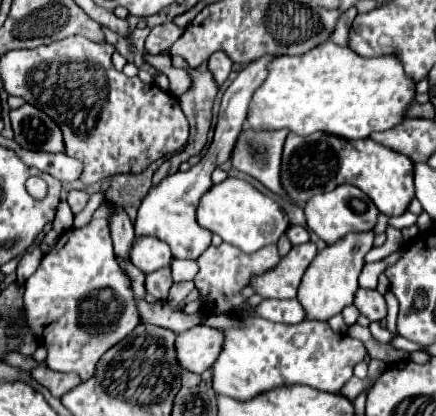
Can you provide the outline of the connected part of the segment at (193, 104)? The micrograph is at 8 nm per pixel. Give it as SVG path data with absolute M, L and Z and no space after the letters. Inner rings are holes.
M179 56L172 58L172 65L176 68L189 69L189 73L191 73L193 77L193 87L191 87L187 93L183 93L183 97L179 97L181 109L183 109L185 117L189 119L191 133L189 133L189 141L187 141L185 149L181 149L181 151L175 153L173 157L169 157L169 159L155 171L153 183L159 183L159 179L163 179L163 177L175 173L183 161L187 161L189 157L201 153L201 149L203 149L205 143L207 143L207 133L209 133L209 127L211 127L211 109L213 109L213 101L215 101L215 96L217 95L217 83L215 83L215 77L213 77L210 71L199 72L197 69L191 69L186 61Z

